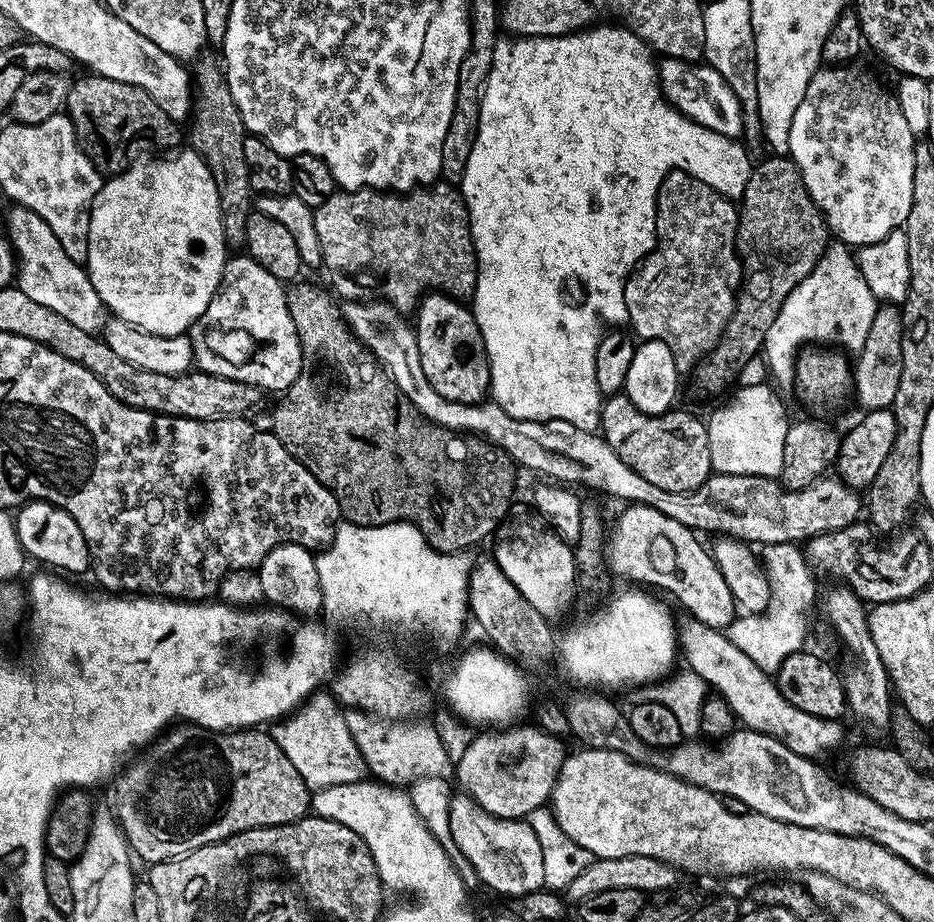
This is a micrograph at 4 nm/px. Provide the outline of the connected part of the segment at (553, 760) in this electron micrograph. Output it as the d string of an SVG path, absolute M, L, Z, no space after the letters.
M508 726L503 730L484 730L473 735L465 754L454 764L454 780L482 810L503 820L524 820L536 808L551 801L552 791L564 762L565 741L548 736L541 728Z

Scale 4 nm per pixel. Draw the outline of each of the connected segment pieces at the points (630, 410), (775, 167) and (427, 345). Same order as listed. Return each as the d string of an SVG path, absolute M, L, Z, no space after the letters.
M623 394L609 396L603 401L600 410L599 431L604 441L614 450L614 454L618 454L618 458L622 458L622 462L626 462L630 470L642 474L646 482L654 482L654 486L667 492L693 492L713 475L714 444L710 439L710 432L708 436L707 426L694 413L676 411L669 410L660 416L647 416L634 406L634 402L630 402L628 396Z
M768 154L764 161L755 165L754 171L746 182L746 190L738 201L738 219L736 222L736 253L740 255L740 270L742 279L740 290L736 293L736 308L724 334L715 348L701 359L694 369L696 384L704 392L722 392L730 384L737 383L736 375L761 355L766 338L766 330L774 318L778 318L778 310L782 310L782 302L802 283L814 270L822 254L830 243L828 223L818 210L814 198L806 190L800 177L800 171L794 161L788 156Z
M429 292L415 309L414 327L418 354L422 362L422 374L426 374L430 386L434 386L434 390L438 390L438 394L442 394L442 398L446 398L450 402L481 403L489 395L492 379L490 378L488 355L484 349L482 330L478 330L476 315L473 314L471 307L444 292Z

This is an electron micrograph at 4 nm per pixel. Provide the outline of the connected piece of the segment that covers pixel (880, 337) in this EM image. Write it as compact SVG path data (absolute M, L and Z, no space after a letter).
M881 303L874 314L874 322L870 322L870 334L866 334L866 346L854 360L852 383L854 397L861 404L864 412L873 412L883 408L891 408L894 394L898 394L898 378L902 378L902 318L897 305Z

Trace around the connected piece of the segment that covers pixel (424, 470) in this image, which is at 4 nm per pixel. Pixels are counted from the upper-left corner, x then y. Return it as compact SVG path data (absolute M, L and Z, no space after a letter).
M293 283L287 289L287 293L288 309L290 316L294 318L294 328L298 330L298 342L302 346L302 370L300 377L289 386L287 392L283 393L281 400L284 401L273 410L270 430L280 439L282 446L286 446L286 450L290 450L294 459L302 462L302 466L306 466L306 470L310 470L310 474L314 474L314 478L318 478L318 482L322 482L322 486L326 486L335 494L336 501L340 504L341 517L349 524L357 524L359 528L365 528L366 526L397 524L398 521L404 520L407 524L415 526L428 540L429 546L439 552L472 550L468 548L474 547L479 540L486 539L488 535L489 539L505 523L506 517L509 515L509 513L507 514L508 507L512 504L512 491L516 488L516 472L518 473L517 465L512 457L505 454L498 445L491 444L482 436L452 432L450 429L436 424L433 420L427 420L413 404L402 403L402 397L396 390L395 382L384 373L384 367L376 361L372 351L366 348L364 343L352 333L343 318L341 305L335 304L337 301L334 299L333 293L331 291L323 292L322 289L315 288L312 284L300 283Z

